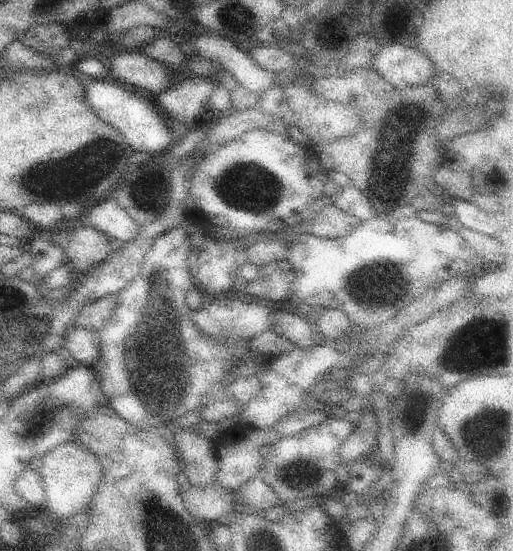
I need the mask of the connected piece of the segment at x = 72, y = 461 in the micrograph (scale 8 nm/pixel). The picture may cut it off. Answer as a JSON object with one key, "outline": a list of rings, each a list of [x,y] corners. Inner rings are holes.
{"outline":[[[76,437],[74,441],[67,441],[58,444],[58,447],[53,447],[36,465],[42,475],[46,492],[45,507],[59,518],[66,520],[84,514],[102,481],[102,466],[96,455],[84,447]]]}

